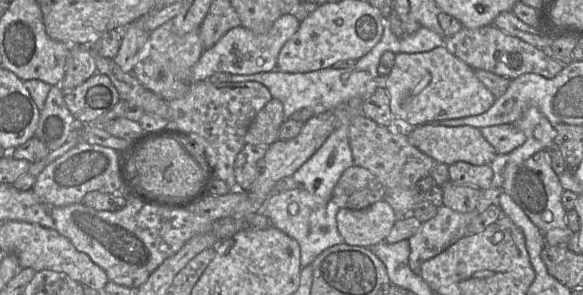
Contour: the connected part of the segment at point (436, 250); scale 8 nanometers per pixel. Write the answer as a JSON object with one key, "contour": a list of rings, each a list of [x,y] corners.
{"contour":[[[484,191],[474,211],[460,213],[441,205],[436,215],[425,221],[408,241],[410,269],[420,275],[421,265],[443,252],[461,238],[470,235],[469,225],[489,205],[495,202],[496,191]]]}

